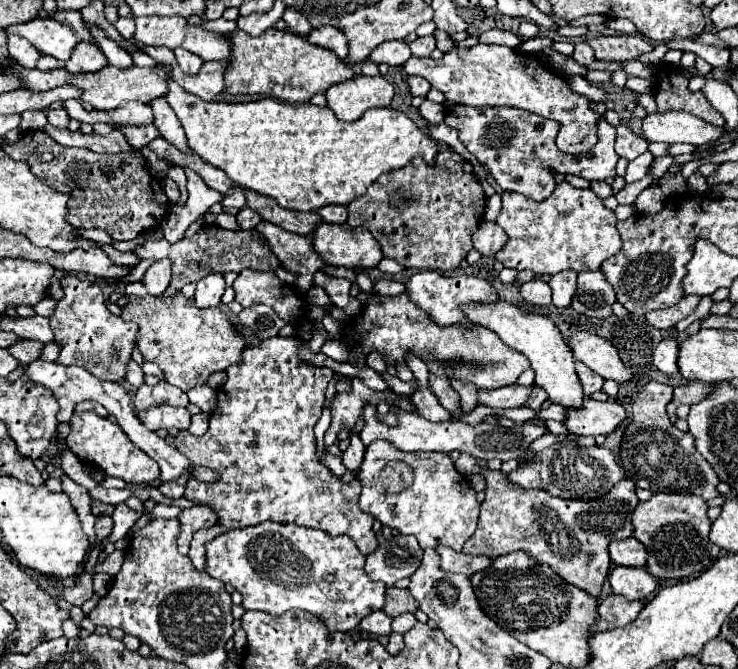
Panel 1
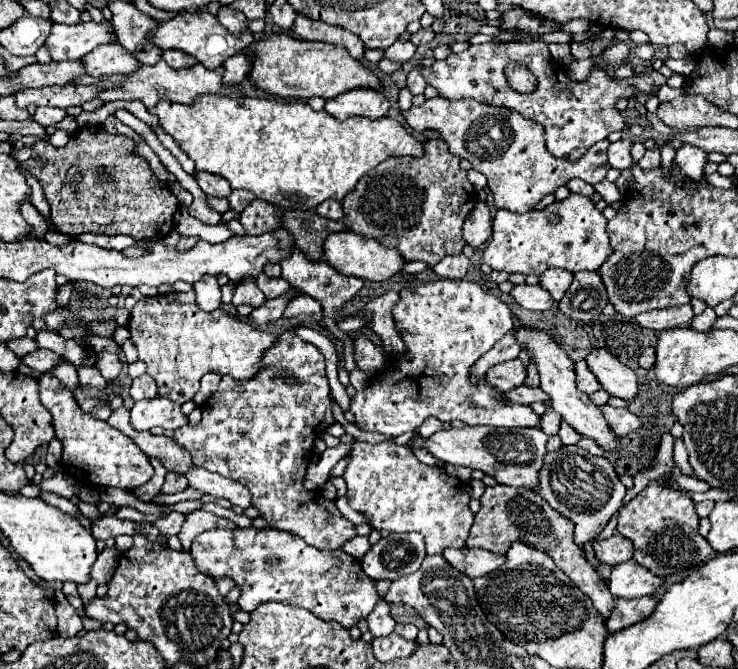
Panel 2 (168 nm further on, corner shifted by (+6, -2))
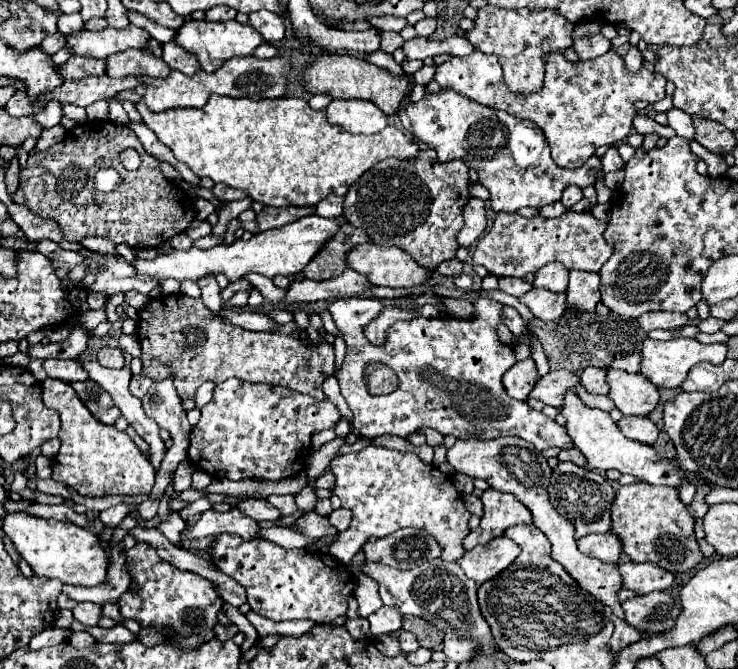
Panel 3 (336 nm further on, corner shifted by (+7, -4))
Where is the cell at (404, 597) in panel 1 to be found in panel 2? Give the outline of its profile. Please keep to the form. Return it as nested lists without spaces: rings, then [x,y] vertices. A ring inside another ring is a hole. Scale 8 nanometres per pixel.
[[[400,604],[400,606],[390,606],[390,614],[392,618],[396,618],[396,622],[402,622],[402,624],[414,624],[418,628],[424,628],[428,630],[428,624],[420,618],[420,614],[416,614],[416,610]]]

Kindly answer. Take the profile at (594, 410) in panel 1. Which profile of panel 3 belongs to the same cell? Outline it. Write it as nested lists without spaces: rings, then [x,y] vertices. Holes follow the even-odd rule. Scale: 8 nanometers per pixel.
[[[623,416],[617,426],[621,428],[621,432],[629,438],[629,440],[637,440],[643,444],[653,444],[657,440],[657,426],[643,416]]]

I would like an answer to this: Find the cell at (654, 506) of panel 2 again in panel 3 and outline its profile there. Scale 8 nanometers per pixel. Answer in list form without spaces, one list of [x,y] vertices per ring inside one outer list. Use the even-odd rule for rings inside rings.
[[[643,482],[623,486],[611,508],[611,532],[619,536],[623,552],[633,562],[653,562],[667,572],[679,574],[695,568],[703,560],[693,532],[693,516],[681,502],[677,488]]]

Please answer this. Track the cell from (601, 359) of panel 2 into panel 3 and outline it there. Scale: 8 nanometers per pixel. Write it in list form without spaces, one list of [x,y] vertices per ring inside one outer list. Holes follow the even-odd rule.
[[[607,368],[609,398],[623,412],[623,416],[647,416],[659,402],[659,392],[641,374],[619,372]]]

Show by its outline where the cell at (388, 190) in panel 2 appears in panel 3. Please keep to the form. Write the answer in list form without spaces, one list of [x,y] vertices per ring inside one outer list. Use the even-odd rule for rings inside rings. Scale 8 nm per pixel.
[[[433,148],[419,150],[415,158],[411,160],[399,160],[399,158],[387,158],[375,168],[367,170],[347,192],[345,196],[345,220],[357,228],[363,228],[371,242],[383,244],[383,246],[399,246],[401,250],[407,250],[407,254],[413,256],[415,262],[423,264],[423,268],[431,268],[431,272],[443,262],[455,258],[459,244],[457,234],[459,228],[463,228],[463,206],[467,200],[471,200],[469,194],[469,168],[465,160],[451,160],[451,162],[439,162]]]

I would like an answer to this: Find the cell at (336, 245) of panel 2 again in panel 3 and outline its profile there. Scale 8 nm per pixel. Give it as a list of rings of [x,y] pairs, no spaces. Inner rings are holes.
[[[373,242],[357,244],[347,252],[347,266],[355,272],[363,272],[373,286],[409,288],[429,278],[429,270],[419,266],[401,248],[377,246]]]

